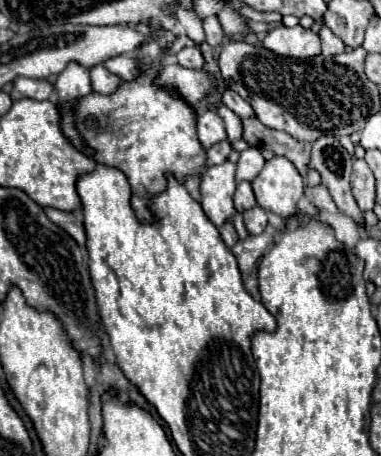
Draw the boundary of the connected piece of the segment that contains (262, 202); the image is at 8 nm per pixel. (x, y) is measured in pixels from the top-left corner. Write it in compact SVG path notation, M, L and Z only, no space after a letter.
M273 157L265 163L263 171L251 181L253 193L257 197L257 205L263 207L265 211L271 211L281 217L289 217L297 211L297 201L303 197L303 179L295 165L289 159L283 157Z

